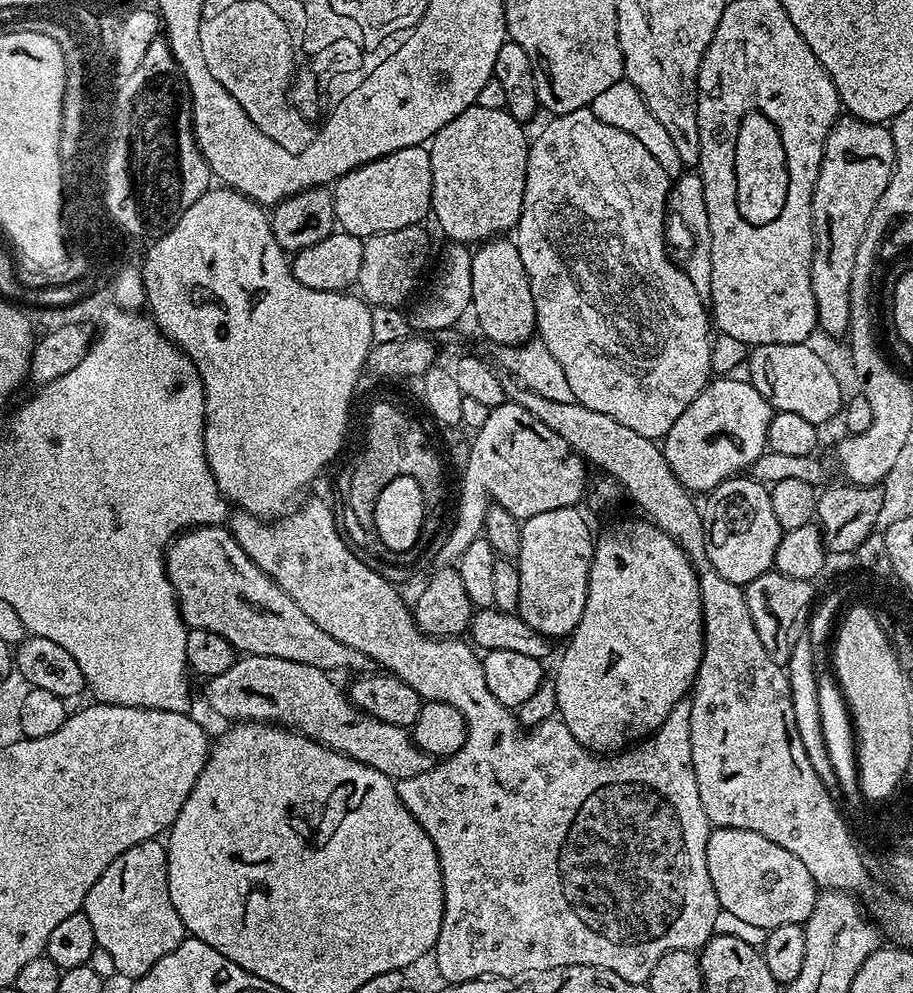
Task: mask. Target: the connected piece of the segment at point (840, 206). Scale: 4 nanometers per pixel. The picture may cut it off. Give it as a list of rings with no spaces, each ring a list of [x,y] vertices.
[[[844,118],[837,123],[824,147],[824,161],[818,174],[816,189],[812,195],[812,231],[822,234],[822,218],[830,218],[832,228],[828,228],[828,236],[834,234],[834,244],[838,252],[852,252],[854,244],[860,244],[866,226],[870,222],[870,214],[882,198],[886,186],[892,177],[892,168],[896,164],[896,151],[892,141],[892,133],[884,124],[868,124],[864,120]]]

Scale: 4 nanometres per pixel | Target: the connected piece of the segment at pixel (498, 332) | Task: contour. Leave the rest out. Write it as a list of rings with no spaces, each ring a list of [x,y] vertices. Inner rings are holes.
[[[489,238],[483,241],[472,252],[470,278],[472,279],[472,303],[470,306],[477,314],[483,338],[493,340],[493,345],[496,346],[515,346],[533,339],[536,332],[536,307],[534,306],[530,282],[526,274],[526,266],[522,266],[522,254],[518,254],[515,239]]]

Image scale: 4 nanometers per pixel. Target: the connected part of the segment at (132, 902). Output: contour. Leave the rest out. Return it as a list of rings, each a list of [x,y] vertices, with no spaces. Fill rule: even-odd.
[[[159,839],[138,842],[138,846],[130,846],[90,886],[90,894],[84,899],[83,912],[90,918],[90,926],[94,926],[96,946],[107,951],[114,958],[117,972],[130,977],[141,976],[154,966],[170,950],[174,950],[186,939],[186,929],[182,918],[178,918],[178,910],[174,910],[174,902],[170,902],[170,886],[168,885],[168,849]]]

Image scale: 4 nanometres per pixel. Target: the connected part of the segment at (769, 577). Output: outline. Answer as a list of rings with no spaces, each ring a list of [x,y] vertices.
[[[769,570],[751,580],[744,588],[746,606],[750,606],[750,614],[754,618],[758,634],[781,666],[789,663],[798,638],[809,631],[809,620],[813,614],[814,601],[817,599],[812,587],[813,581],[790,578],[781,572]]]

